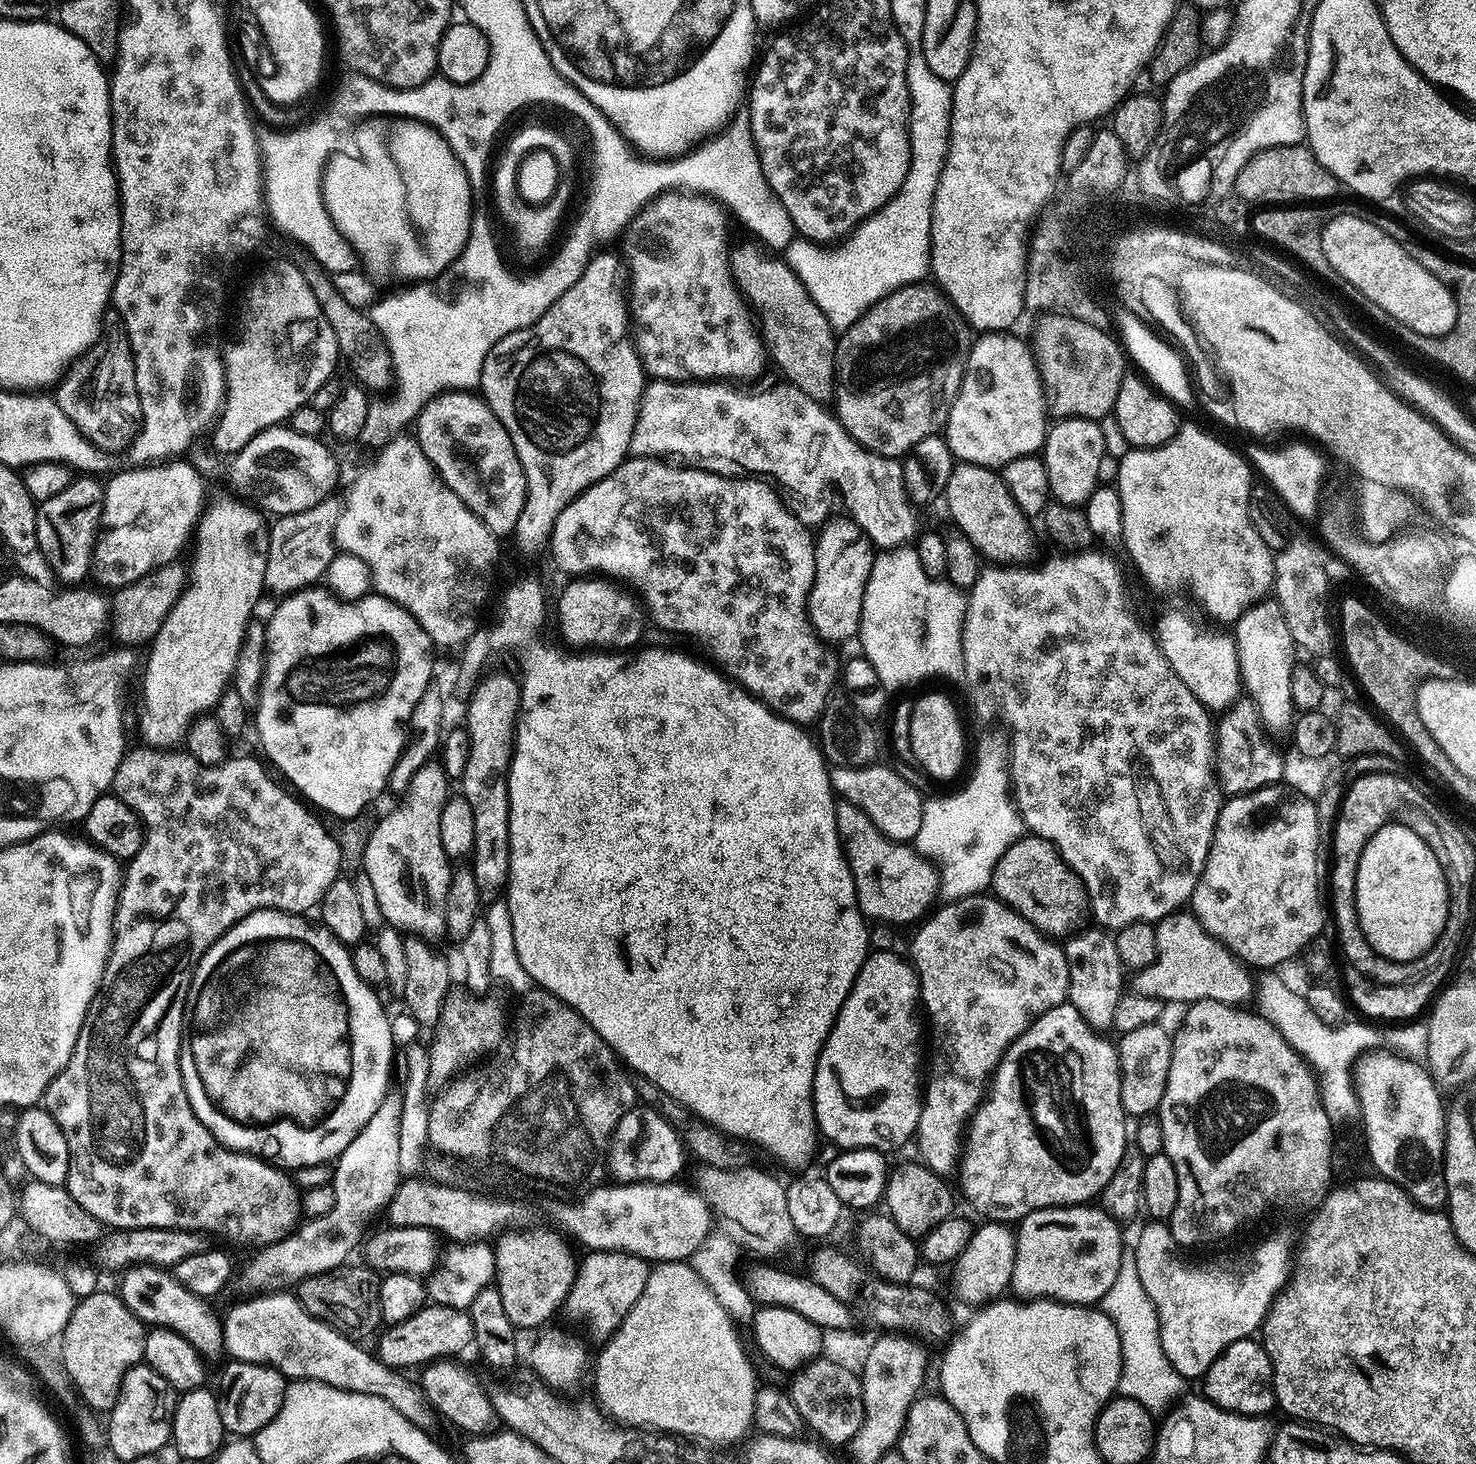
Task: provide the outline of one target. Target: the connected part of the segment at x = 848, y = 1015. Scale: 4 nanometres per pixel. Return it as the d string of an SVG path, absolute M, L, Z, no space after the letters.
M876 950L865 960L846 1002L842 1002L842 1010L838 1010L834 1026L826 1038L820 1051L818 1066L814 1074L812 1087L812 1105L816 1115L816 1126L821 1137L824 1136L840 1150L854 1148L874 1148L877 1152L891 1153L891 1148L900 1148L911 1141L916 1135L916 1127L920 1121L920 1111L924 1108L922 1099L922 1072L920 1076L920 1020L922 1024L922 1005L920 1003L920 979L916 976L916 969L907 959L903 960L896 950Z

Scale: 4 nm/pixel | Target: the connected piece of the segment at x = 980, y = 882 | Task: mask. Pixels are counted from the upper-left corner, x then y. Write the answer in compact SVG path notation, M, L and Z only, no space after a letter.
M988 748L980 772L970 772L976 780L967 777L972 784L972 788L964 784L968 792L961 787L955 796L925 799L922 826L918 826L914 847L919 855L935 865L939 877L938 892L945 901L981 895L992 883L992 871L998 858L1002 858L1013 842L1025 835L1024 819L1008 797L1010 770L1000 768L996 760L1000 760L1000 752Z

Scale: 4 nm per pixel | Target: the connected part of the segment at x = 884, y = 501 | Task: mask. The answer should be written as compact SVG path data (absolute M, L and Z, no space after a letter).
M653 379L645 383L640 396L640 409L636 411L634 434L630 438L628 451L636 458L681 456L685 465L719 476L767 478L785 493L793 492L804 504L816 504L823 498L823 484L836 484L848 507L847 515L856 521L861 532L877 549L907 545L917 535L918 527L916 516L912 513L914 506L904 489L903 463L899 459L879 456L863 448L825 405L802 394L802 390L794 384L779 383L765 392L752 392L747 396L724 382Z

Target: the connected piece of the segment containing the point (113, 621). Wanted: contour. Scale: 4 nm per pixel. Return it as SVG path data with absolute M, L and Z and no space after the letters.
M180 562L171 564L163 564L161 568L157 568L143 576L140 580L135 580L133 584L126 584L123 588L115 589L110 596L110 632L112 628L112 636L117 640L117 645L132 646L128 644L144 644L147 645L158 634L158 630L162 626L162 622L170 614L170 610L178 602L178 598L184 592L186 583L185 565Z

